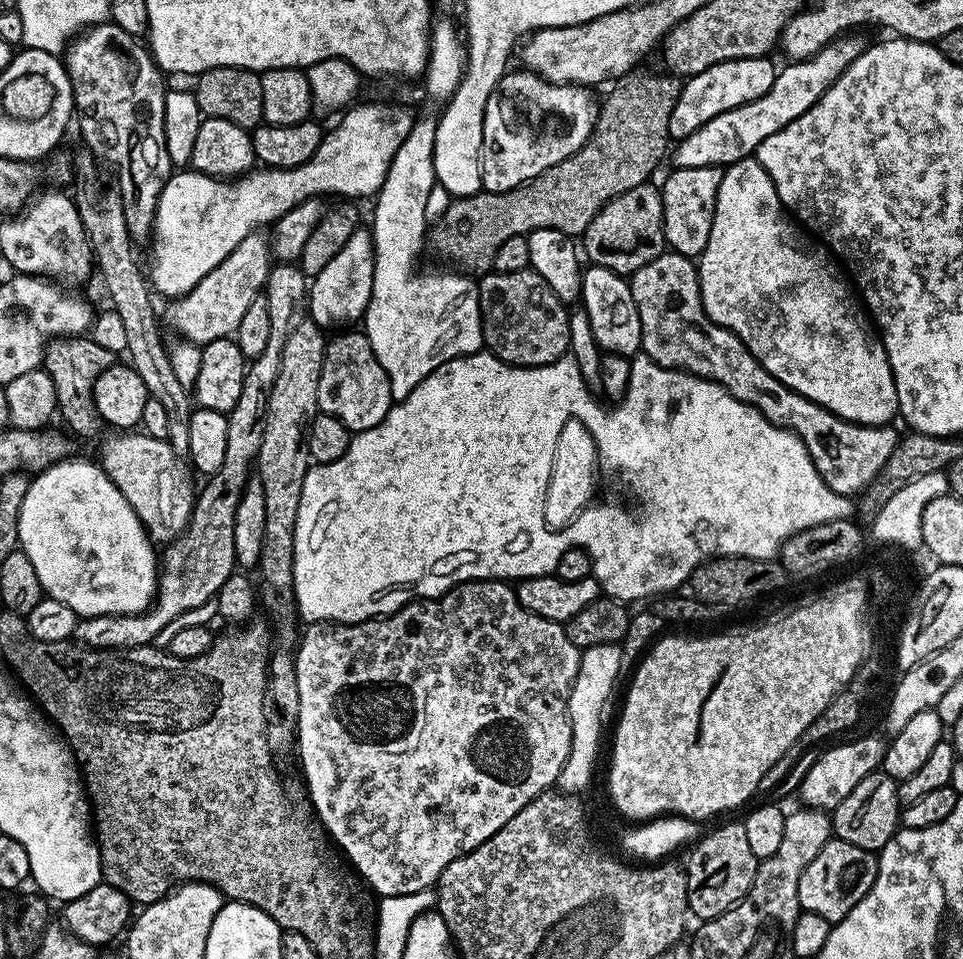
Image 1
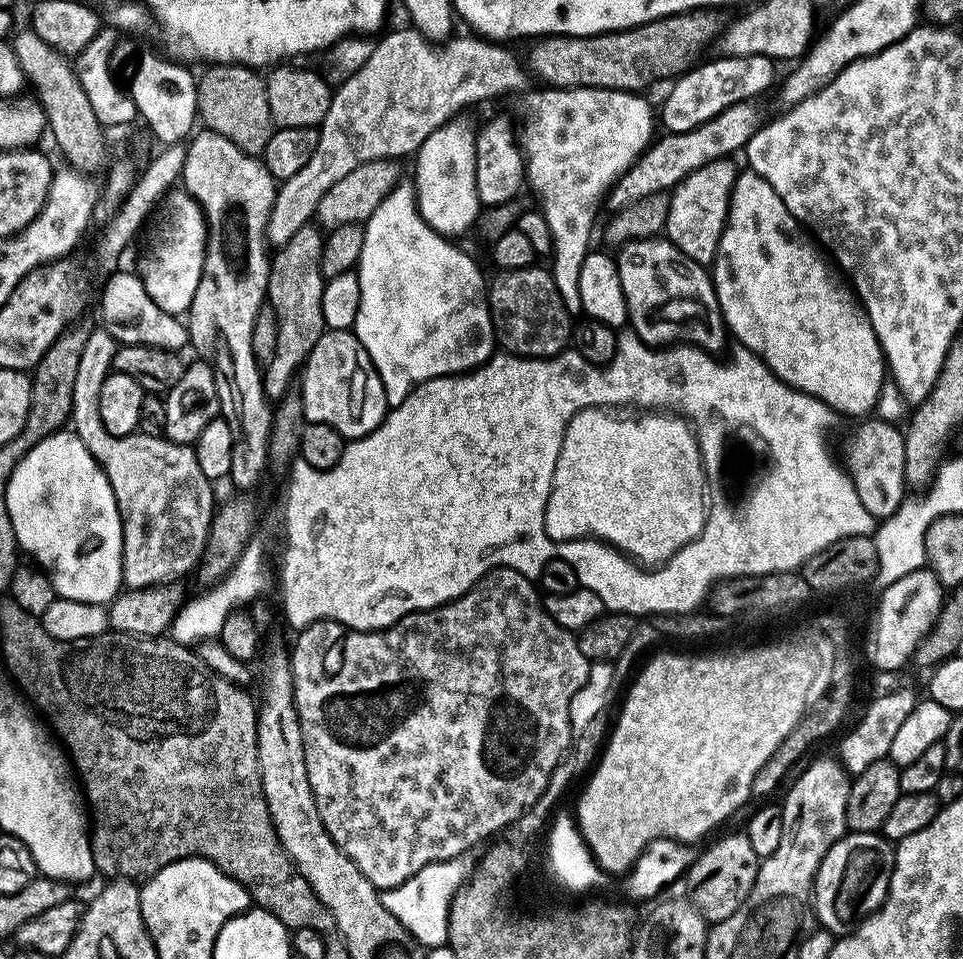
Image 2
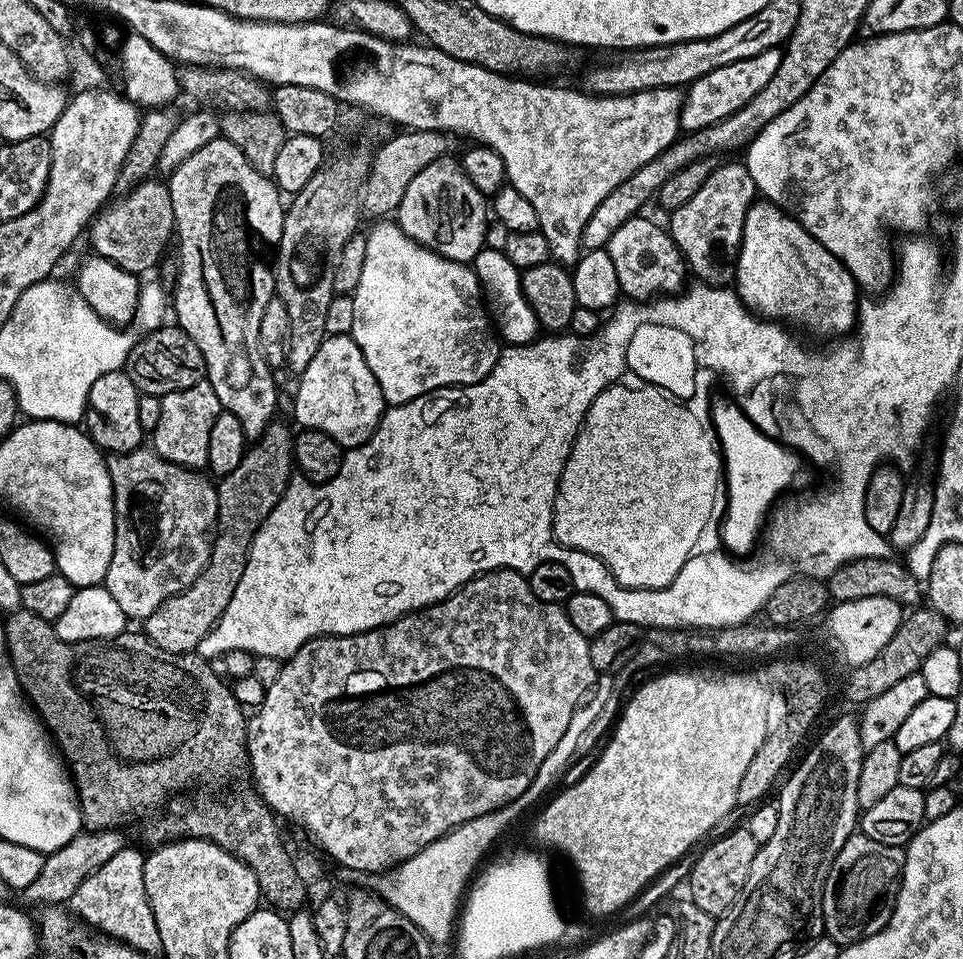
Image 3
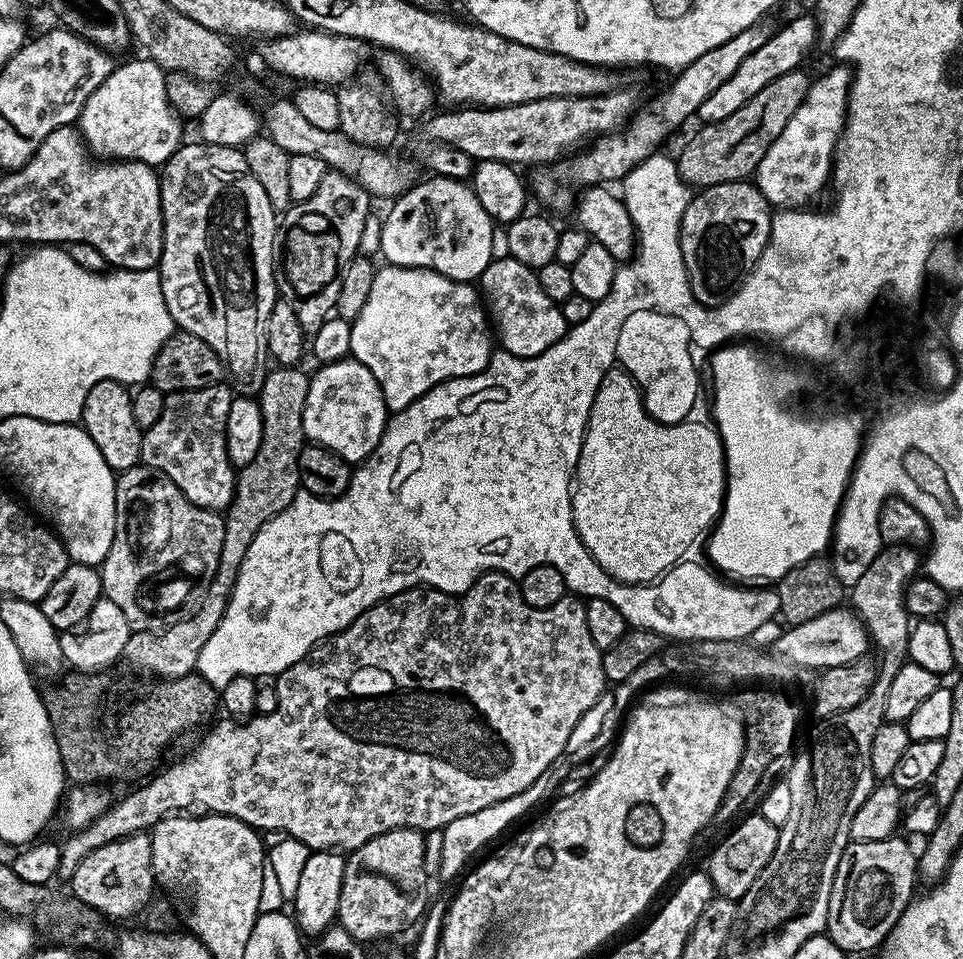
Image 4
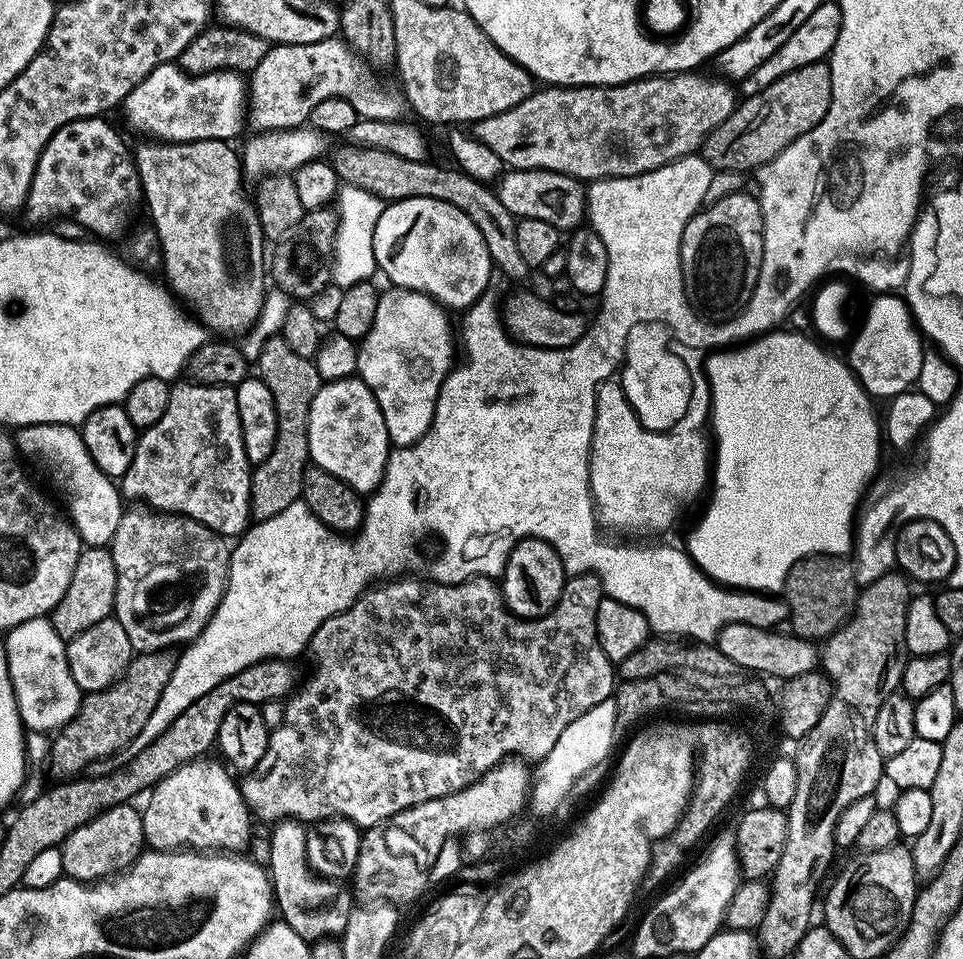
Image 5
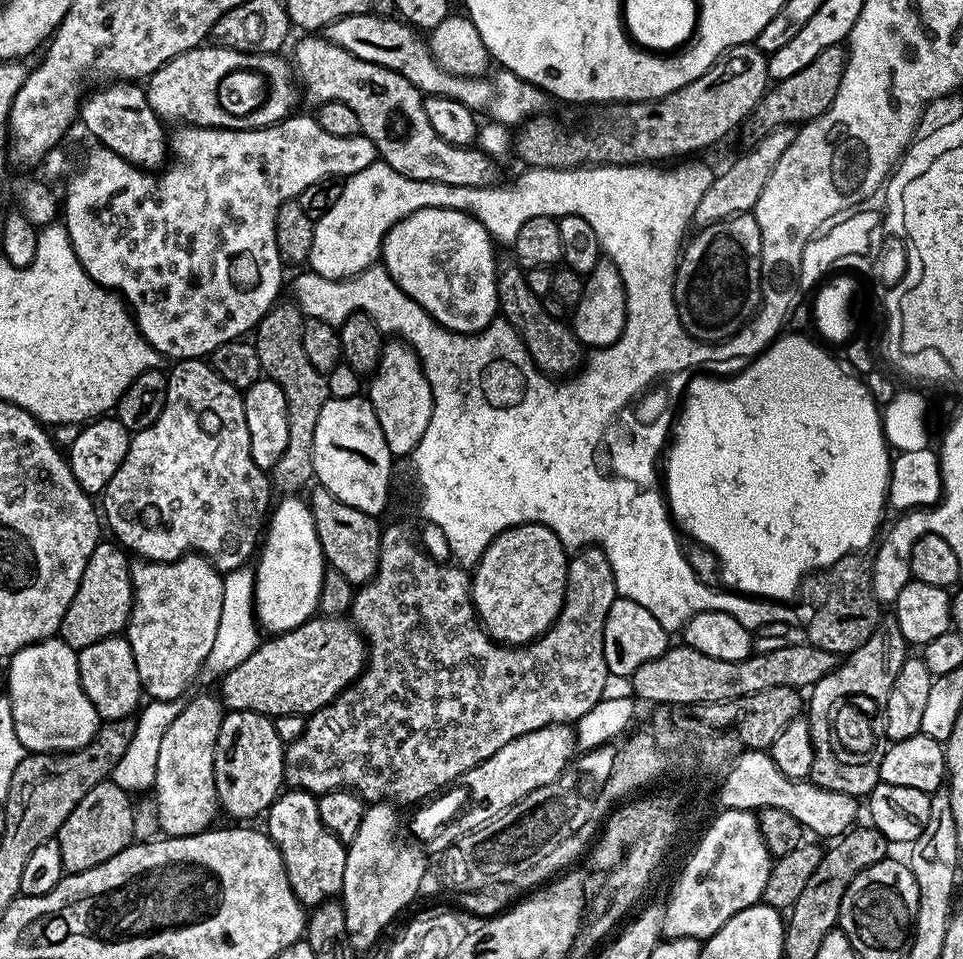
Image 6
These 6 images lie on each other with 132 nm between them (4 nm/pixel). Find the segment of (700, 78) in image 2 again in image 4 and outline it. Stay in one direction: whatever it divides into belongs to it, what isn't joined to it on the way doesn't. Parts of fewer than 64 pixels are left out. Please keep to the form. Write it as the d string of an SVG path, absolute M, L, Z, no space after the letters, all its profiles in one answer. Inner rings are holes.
M801 14L781 25L777 32L773 31L769 35L766 42L762 42L762 46L758 46L758 50L754 50L754 54L750 54L750 58L743 60L735 74L726 78L726 82L722 82L722 86L718 86L718 90L714 90L714 94L710 94L706 102L702 102L698 113L701 121L713 124L722 118L730 118L730 114L734 114L734 110L739 110L741 106L746 106L746 102L750 102L750 98L754 98L758 90L766 90L770 82L782 78L782 74L797 71L803 65L800 63L811 54L812 47L818 44L815 19L811 15Z

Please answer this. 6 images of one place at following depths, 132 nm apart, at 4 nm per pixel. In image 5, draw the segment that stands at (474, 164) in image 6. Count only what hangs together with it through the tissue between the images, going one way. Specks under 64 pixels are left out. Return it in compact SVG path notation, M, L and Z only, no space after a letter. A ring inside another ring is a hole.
M333 38L309 44L277 44L269 47L266 58L250 73L246 120L257 133L298 128L307 121L310 110L325 98L346 98L357 117L365 120L398 120L406 112L406 101L399 91L379 80L343 39ZM513 168L500 177L494 191L502 206L517 218L542 218L561 230L575 230L585 223L586 188L572 176L541 168Z

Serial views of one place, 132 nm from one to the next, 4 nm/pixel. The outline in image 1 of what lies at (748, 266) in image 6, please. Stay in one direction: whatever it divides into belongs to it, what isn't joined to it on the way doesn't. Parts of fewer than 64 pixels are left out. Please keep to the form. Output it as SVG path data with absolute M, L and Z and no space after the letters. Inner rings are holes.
M690 166L673 167L671 171L660 188L664 215L664 243L671 251L689 258L699 258L702 250L706 250L706 242L710 238L710 226L714 222L718 186L722 186L724 168Z

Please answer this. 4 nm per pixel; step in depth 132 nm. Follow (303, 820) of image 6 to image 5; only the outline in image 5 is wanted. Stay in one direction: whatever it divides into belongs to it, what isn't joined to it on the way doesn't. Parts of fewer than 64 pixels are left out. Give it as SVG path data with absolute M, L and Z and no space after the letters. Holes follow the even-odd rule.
M281 820L275 825L272 832L272 841L268 844L267 867L272 877L272 890L278 912L282 915L283 923L289 924L296 933L306 941L315 942L329 938L338 938L343 934L350 914L354 909L354 896L347 883L338 880L328 880L325 876L319 876L310 866L306 854L306 838L308 828L298 820Z

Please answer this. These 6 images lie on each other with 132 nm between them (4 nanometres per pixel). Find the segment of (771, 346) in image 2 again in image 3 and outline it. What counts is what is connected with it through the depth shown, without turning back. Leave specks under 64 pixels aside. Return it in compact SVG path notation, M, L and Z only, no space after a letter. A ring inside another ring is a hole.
M760 198L750 206L744 223L744 233L740 239L740 253L736 256L734 267L736 295L749 309L755 310L769 321L783 322L785 325L801 324L806 331L813 332L816 336L833 335L832 337L851 333L858 323L858 285L850 270L846 270L843 262L834 258L834 254L830 254L830 250L826 250L822 242L818 242L818 238L811 236L797 222L795 216L778 205L771 204L769 200Z

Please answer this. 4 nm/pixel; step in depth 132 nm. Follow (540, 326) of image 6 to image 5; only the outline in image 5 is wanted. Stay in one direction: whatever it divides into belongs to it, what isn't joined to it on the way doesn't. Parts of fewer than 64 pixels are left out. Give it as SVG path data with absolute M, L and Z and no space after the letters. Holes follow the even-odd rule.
M351 142L345 144L345 148L338 149L330 156L333 170L345 185L360 187L385 202L406 198L438 198L442 202L450 202L450 206L458 206L458 210L465 212L470 222L478 226L499 275L501 272L512 280L524 280L530 276L530 270L526 262L522 262L522 254L518 250L517 217L512 216L506 206L502 206L495 191L485 181L470 178L455 166L447 168L444 164L428 164L427 159L398 158L398 154L390 154L386 150L362 148Z

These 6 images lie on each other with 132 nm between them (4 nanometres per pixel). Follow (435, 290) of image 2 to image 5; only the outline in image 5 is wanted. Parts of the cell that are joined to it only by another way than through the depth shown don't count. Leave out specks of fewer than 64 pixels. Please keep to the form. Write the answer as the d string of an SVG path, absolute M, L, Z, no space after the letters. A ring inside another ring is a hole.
M392 286L387 290L380 293L378 310L374 313L374 326L370 326L370 334L366 334L364 339L359 341L356 370L359 379L364 380L366 386L370 386L374 398L378 398L389 441L395 447L409 448L411 444L418 443L432 425L440 387L452 371L458 356L458 340L454 335L454 324L448 321L449 309L444 305L409 288Z

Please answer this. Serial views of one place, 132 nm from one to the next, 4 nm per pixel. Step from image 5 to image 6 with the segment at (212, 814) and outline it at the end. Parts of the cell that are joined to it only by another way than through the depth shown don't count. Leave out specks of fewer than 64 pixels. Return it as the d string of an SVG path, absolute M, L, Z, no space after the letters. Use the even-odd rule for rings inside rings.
M215 695L196 696L185 708L176 713L174 722L162 734L162 746L158 746L158 766L154 793L156 801L156 819L158 828L164 836L193 836L199 832L207 832L213 827L216 812L221 811L220 799L216 793L214 782L214 750L220 723L224 721L225 707Z

